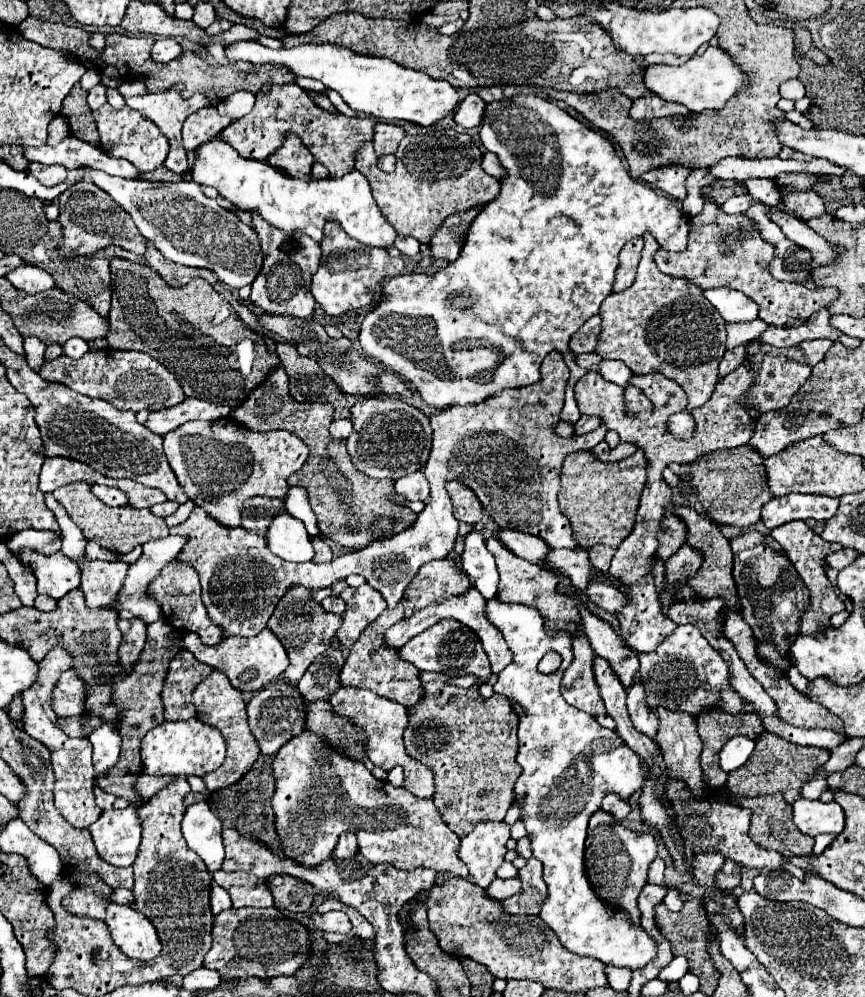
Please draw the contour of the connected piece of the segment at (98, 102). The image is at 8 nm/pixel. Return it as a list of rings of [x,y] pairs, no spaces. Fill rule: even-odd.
[[[99,83],[99,85],[95,85],[91,91],[89,91],[89,97],[87,97],[87,105],[95,111],[95,109],[99,109],[105,101],[107,101],[107,97],[105,97],[105,91],[107,91],[107,87],[103,85],[103,83]]]

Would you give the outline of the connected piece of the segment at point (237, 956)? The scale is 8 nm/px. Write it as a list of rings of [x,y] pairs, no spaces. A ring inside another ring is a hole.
[[[227,909],[213,919],[213,947],[205,955],[203,967],[215,969],[221,981],[235,977],[271,979],[279,975],[293,975],[309,957],[309,931],[283,917],[279,909]]]

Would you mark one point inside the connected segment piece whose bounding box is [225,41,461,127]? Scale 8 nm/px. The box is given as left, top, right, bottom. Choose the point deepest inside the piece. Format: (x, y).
(377, 87)

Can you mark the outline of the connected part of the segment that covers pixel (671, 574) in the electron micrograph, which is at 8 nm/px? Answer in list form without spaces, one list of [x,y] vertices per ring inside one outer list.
[[[683,543],[681,549],[669,559],[665,561],[665,567],[667,567],[667,591],[661,593],[661,603],[663,605],[671,605],[673,603],[673,597],[671,597],[671,589],[673,585],[677,583],[685,583],[687,577],[693,577],[693,573],[697,573],[697,569],[701,567],[703,563],[703,555],[699,549],[693,549],[689,543]]]

